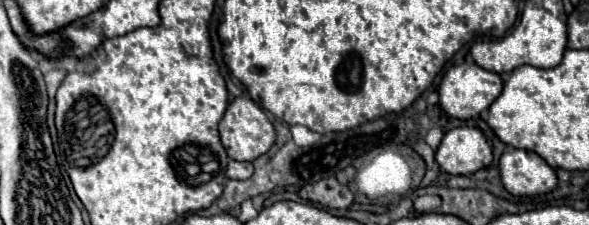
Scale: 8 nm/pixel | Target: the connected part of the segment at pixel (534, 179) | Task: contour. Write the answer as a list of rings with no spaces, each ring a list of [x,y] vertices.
[[[508,147],[500,157],[500,179],[504,189],[516,197],[542,195],[556,189],[554,169],[534,151]]]

